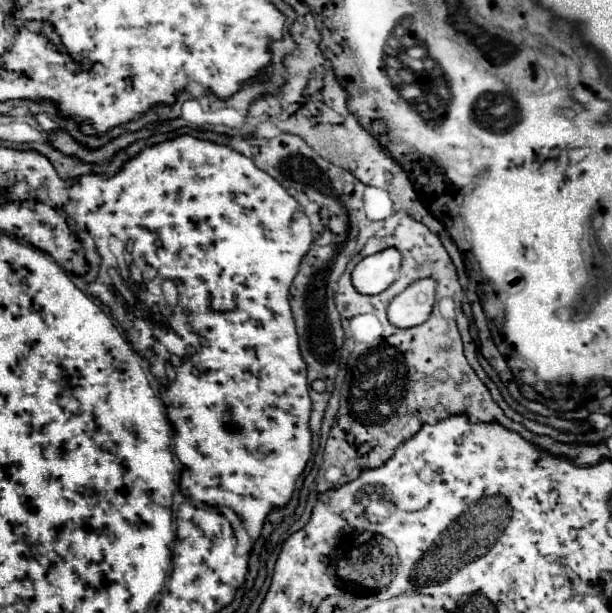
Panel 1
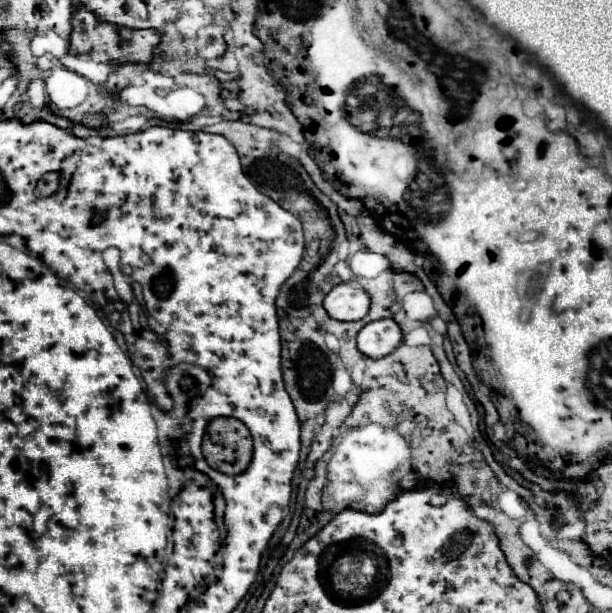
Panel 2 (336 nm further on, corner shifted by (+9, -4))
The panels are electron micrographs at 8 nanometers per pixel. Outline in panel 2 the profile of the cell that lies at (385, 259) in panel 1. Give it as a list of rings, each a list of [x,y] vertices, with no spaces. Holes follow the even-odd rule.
[[[343,282],[325,296],[323,306],[331,318],[351,322],[367,316],[371,298],[363,288],[355,288],[351,282]]]

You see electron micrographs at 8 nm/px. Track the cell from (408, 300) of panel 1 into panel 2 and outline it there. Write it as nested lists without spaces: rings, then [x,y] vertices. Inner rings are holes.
[[[381,318],[363,326],[357,334],[357,348],[369,358],[383,358],[391,354],[403,340],[403,332],[393,318]]]

